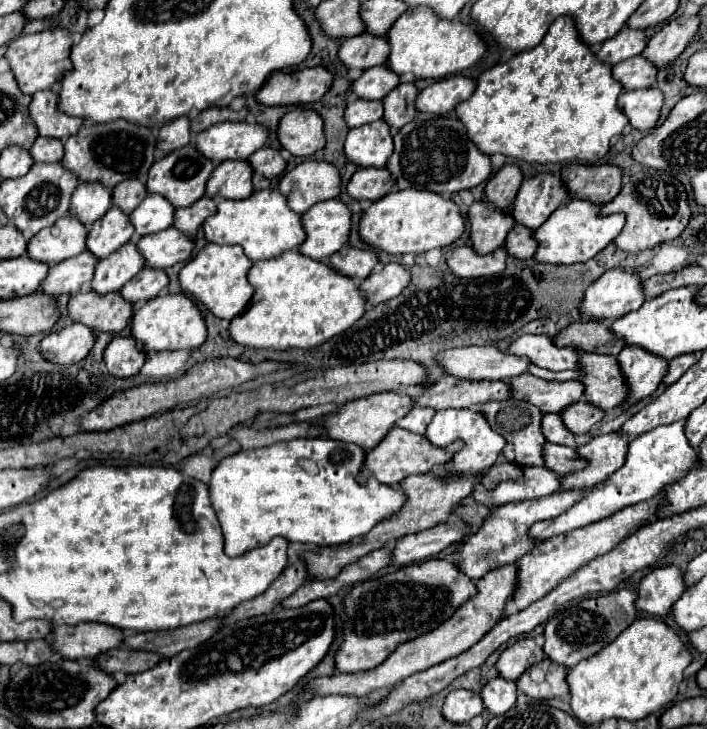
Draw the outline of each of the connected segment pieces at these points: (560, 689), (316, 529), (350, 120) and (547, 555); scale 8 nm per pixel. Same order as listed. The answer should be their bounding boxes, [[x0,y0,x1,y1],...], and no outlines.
[[517,659,569,699],[209,437,405,557],[345,99,383,127],[503,497,659,617]]

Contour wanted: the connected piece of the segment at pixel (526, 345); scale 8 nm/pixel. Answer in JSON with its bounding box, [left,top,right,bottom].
[507,335,579,371]

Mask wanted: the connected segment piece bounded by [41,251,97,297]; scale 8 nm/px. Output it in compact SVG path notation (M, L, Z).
M81 253L77 257L71 257L67 261L61 261L59 265L51 267L49 275L43 281L41 291L57 297L63 293L77 293L83 283L91 283L95 273L97 257L93 253Z

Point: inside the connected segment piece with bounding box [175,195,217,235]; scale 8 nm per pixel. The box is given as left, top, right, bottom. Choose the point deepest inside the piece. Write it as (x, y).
(188, 219)

